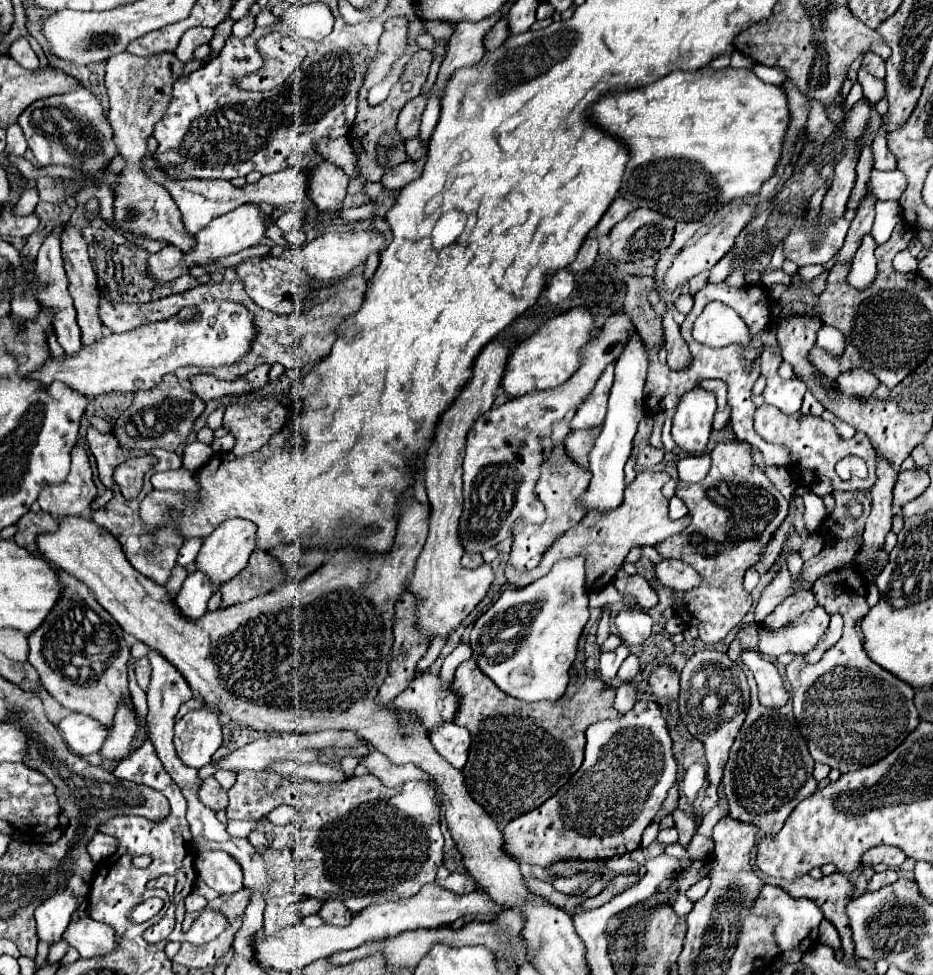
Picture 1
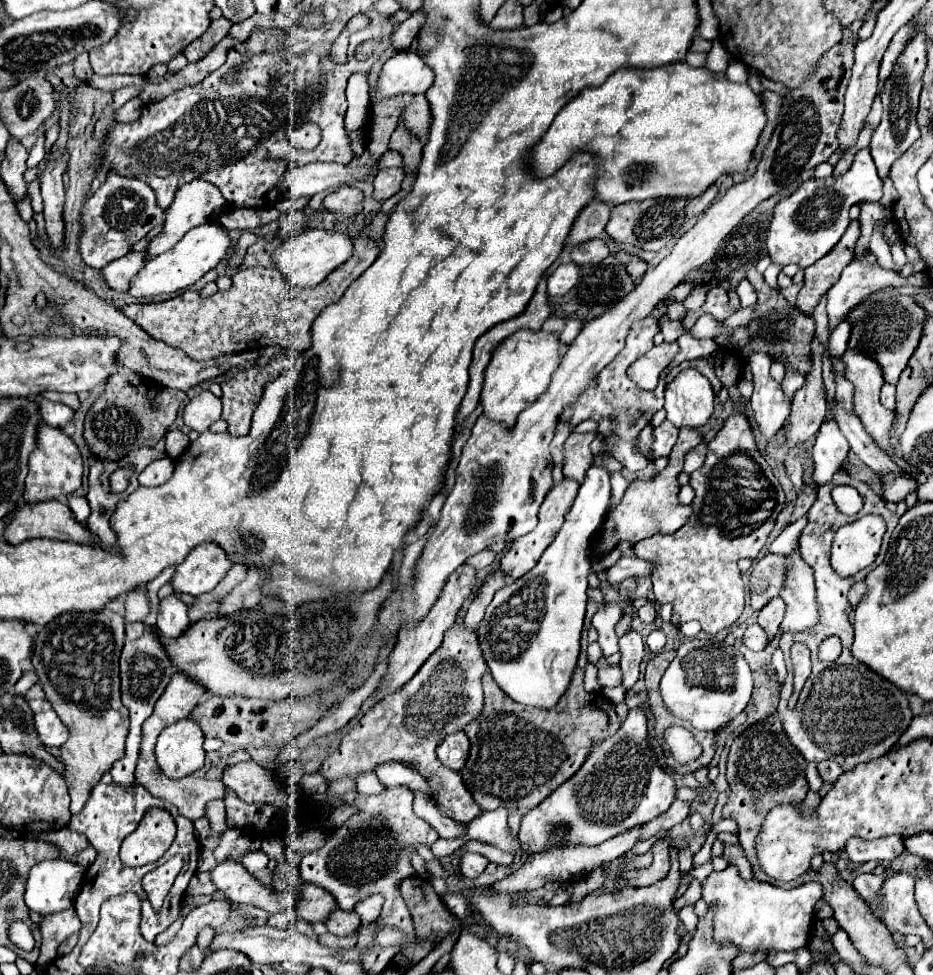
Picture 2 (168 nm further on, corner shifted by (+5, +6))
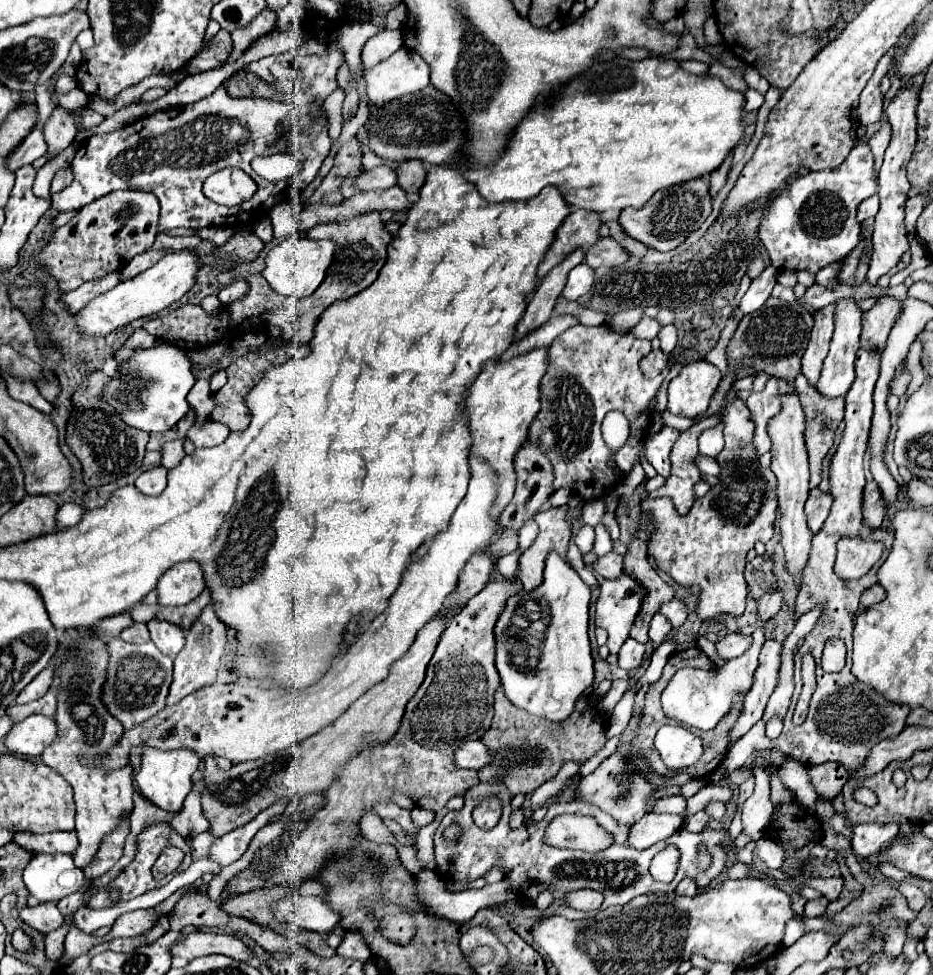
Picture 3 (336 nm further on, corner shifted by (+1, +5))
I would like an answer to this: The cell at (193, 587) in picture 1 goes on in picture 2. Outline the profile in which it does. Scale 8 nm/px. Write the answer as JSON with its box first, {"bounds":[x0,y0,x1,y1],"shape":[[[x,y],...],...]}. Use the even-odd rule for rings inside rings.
{"bounds":[157,594,189,640],"shape":[[[171,594],[169,598],[161,600],[159,614],[157,614],[157,628],[163,636],[169,640],[175,640],[189,628],[187,618],[187,604],[183,604],[177,594]]]}

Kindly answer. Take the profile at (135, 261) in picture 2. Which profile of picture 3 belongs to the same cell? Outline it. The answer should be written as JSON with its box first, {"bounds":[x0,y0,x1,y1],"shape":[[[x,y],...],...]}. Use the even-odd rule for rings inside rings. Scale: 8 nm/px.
{"bounds":[63,271,121,313],"shape":[[[113,271],[109,275],[105,275],[103,279],[93,279],[69,293],[65,293],[63,301],[69,305],[71,313],[77,313],[79,309],[83,309],[89,301],[93,301],[95,297],[111,291],[115,285],[121,283],[121,271]]]}

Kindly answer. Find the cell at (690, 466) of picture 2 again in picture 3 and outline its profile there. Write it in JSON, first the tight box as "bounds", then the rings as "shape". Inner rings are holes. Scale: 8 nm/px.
{"bounds":[695,455,719,475],"shape":[[[697,455],[695,457],[695,465],[701,473],[707,473],[707,475],[719,475],[719,465],[713,457],[705,457],[705,455]]]}

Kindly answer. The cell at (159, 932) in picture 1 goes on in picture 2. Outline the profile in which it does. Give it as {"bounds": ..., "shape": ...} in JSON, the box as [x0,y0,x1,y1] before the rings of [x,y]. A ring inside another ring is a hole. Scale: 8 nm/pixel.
{"bounds":[143,856,183,912],"shape":[[[171,856],[165,864],[161,864],[159,868],[155,868],[143,876],[143,890],[145,890],[151,906],[155,908],[155,912],[159,912],[163,898],[167,896],[167,892],[173,886],[181,868],[183,868],[183,858]]]}

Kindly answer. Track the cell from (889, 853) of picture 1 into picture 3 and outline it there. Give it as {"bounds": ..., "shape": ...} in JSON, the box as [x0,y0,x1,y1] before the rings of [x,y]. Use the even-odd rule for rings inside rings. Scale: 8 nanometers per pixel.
{"bounds":[851,823,899,859],"shape":[[[861,823],[861,825],[853,827],[851,831],[853,831],[851,849],[861,859],[879,855],[885,847],[889,847],[899,837],[897,823],[887,823],[883,827],[877,823]]]}

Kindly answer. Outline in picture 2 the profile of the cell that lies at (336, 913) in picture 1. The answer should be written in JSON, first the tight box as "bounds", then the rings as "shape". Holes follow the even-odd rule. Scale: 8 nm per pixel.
{"bounds":[327,910,361,936],"shape":[[[335,910],[327,922],[327,928],[335,936],[351,936],[359,928],[359,924],[361,924],[361,918],[355,912]]]}

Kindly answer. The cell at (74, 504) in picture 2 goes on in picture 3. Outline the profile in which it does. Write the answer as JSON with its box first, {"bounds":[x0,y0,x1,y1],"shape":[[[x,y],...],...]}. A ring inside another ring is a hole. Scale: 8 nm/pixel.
{"bounds":[57,503,85,527],"shape":[[[65,503],[59,507],[59,513],[57,513],[57,523],[59,527],[71,527],[71,525],[77,525],[83,515],[85,515],[85,507],[83,505],[77,505],[77,503]]]}

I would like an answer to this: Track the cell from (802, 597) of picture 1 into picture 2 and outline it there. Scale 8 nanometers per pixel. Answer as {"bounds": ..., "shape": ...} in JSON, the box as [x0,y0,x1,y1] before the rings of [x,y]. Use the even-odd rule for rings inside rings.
{"bounds":[757,598,785,642],"shape":[[[773,598],[773,600],[769,600],[769,604],[765,604],[765,608],[761,608],[757,622],[759,622],[759,626],[767,632],[769,642],[771,642],[771,640],[775,638],[775,634],[779,632],[783,614],[785,614],[785,602],[783,602],[781,598]]]}

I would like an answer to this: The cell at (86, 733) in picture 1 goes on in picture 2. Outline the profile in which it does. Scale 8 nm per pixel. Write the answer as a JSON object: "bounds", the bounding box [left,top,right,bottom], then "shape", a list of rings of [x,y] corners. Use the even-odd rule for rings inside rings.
{"bounds":[33,710,69,748],"shape":[[[53,710],[35,714],[33,724],[39,734],[41,744],[45,744],[47,748],[59,748],[61,744],[65,744],[67,736],[69,736],[69,730],[63,726],[63,722],[59,720],[59,716]]]}

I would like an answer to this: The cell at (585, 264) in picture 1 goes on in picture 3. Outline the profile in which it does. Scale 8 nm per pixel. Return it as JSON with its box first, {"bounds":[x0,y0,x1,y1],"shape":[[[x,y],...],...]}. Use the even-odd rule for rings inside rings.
{"bounds":[585,237,629,269],"shape":[[[601,237],[595,245],[591,245],[585,251],[585,263],[591,269],[599,269],[599,267],[617,267],[623,265],[627,261],[629,253],[611,237]]]}

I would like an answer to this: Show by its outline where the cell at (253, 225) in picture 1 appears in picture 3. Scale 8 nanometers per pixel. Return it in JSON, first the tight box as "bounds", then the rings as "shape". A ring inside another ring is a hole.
{"bounds":[77,249,203,337],"shape":[[[181,249],[181,251],[167,253],[151,269],[139,273],[133,279],[121,281],[115,289],[107,291],[103,297],[93,299],[85,309],[79,311],[77,325],[87,335],[97,337],[97,335],[107,335],[133,319],[159,313],[165,307],[169,307],[171,303],[179,301],[185,293],[189,293],[189,289],[197,281],[197,273],[201,271],[201,267],[203,267],[201,257],[193,249]]]}

